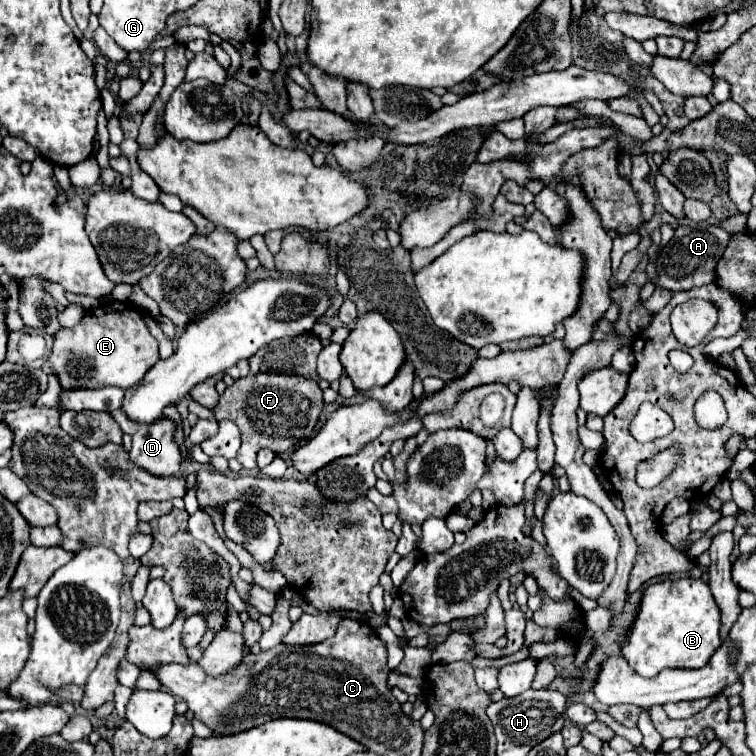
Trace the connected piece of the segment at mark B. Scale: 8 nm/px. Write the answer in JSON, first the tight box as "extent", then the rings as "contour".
{"extent":[620,578,720,676],"contour":[[[696,578],[662,580],[642,592],[632,626],[620,642],[622,656],[640,676],[656,676],[664,668],[702,668],[720,646],[720,610],[710,586]]]}

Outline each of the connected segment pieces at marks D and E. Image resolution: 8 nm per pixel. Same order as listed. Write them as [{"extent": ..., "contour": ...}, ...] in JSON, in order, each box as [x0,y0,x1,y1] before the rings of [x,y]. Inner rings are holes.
[{"extent":[112,410,182,476],"contour":[[[122,410],[112,412],[122,432],[132,436],[132,462],[156,476],[172,476],[180,470],[182,454],[176,442],[178,426],[174,420],[164,418],[152,426],[136,426],[124,418]]]},{"extent":[48,300,160,390],"contour":[[[110,300],[106,306],[88,310],[74,328],[60,328],[54,336],[48,368],[58,376],[62,390],[80,388],[130,388],[144,378],[146,370],[160,360],[158,340],[148,332],[132,302]]]}]

